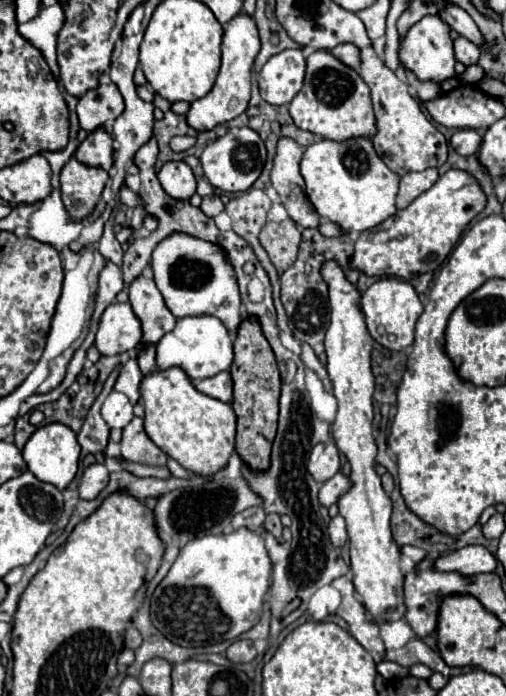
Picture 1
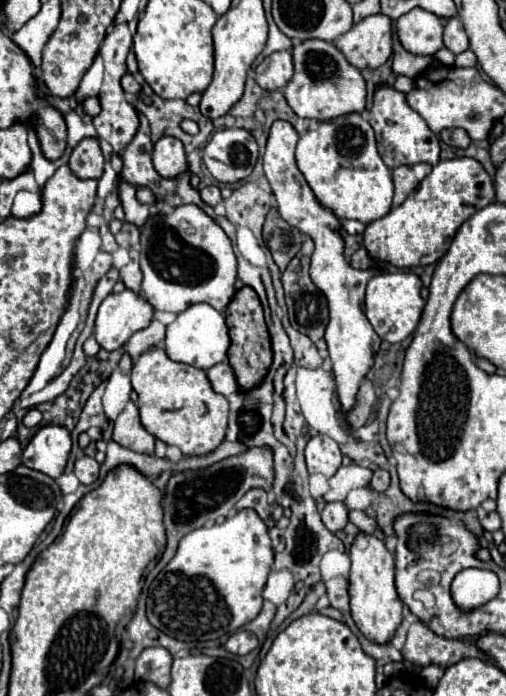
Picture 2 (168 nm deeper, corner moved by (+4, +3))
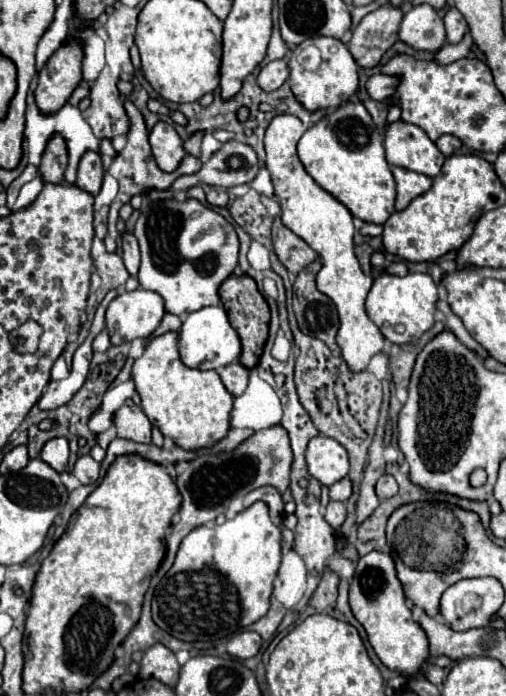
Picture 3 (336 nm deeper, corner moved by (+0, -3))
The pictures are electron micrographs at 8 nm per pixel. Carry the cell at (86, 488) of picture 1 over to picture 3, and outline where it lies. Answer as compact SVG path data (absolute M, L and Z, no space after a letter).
M84 454L84 456L78 458L78 462L74 466L74 476L82 484L94 484L100 476L100 464L96 460L92 460L90 454Z

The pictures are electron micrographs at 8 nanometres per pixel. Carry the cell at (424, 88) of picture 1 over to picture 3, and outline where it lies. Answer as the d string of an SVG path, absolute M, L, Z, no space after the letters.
M384 4L380 10L364 16L364 20L354 28L348 50L356 64L362 68L380 66L382 56L398 40L398 28L404 12L394 6Z

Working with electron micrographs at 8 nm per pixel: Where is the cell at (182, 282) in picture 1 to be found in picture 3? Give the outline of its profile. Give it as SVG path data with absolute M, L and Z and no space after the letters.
M198 200L154 202L140 210L134 228L140 244L142 264L138 282L144 290L152 290L164 298L164 308L170 314L188 314L202 306L218 306L220 284L234 274L238 266L238 238L230 222L220 214L200 204Z

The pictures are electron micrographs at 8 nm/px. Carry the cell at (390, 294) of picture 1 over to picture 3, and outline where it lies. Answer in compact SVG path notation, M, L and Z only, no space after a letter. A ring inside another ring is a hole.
M376 252L372 256L372 266L374 266L374 284L366 298L366 314L380 328L384 338L390 340L392 344L406 344L418 340L434 324L434 312L438 300L438 290L434 280L430 278L430 274L420 274L420 272L410 272L404 278L386 274L382 252ZM396 326L402 326L404 332L402 334L396 332L394 330Z

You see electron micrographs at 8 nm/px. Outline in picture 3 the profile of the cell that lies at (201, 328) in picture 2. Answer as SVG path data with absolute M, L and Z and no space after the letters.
M206 306L200 308L184 320L180 332L178 332L178 350L180 350L180 360L188 368L198 368L198 370L220 370L240 356L240 338L236 330L228 322L228 314L222 306Z

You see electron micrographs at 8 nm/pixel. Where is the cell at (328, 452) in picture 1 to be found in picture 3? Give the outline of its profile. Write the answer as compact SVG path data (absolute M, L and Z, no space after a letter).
M316 436L306 448L308 472L324 486L332 486L348 474L346 448L328 436Z

